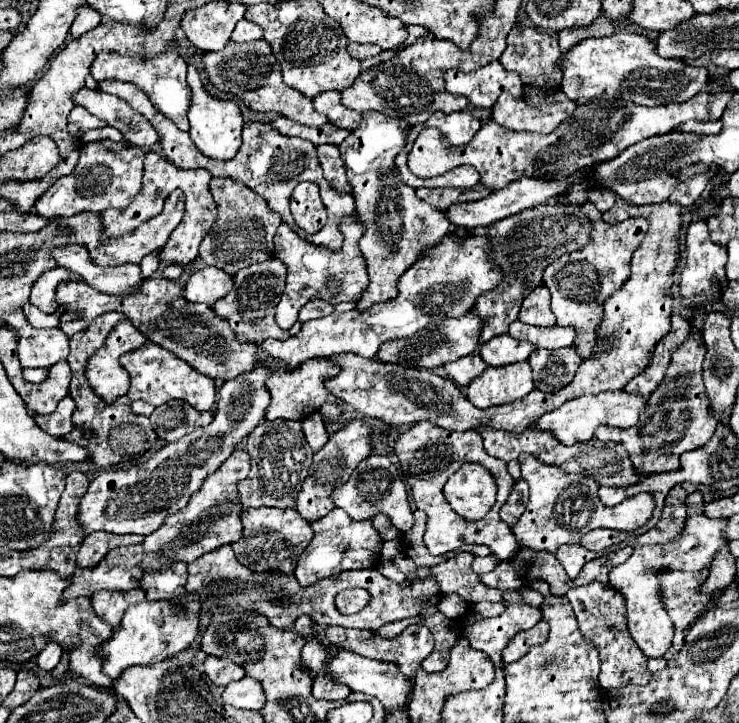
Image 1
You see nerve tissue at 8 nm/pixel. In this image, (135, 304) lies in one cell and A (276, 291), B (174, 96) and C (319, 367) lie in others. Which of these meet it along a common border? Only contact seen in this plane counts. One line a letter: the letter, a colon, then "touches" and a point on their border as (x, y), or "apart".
A: touches (232, 329)
B: apart
C: touches (283, 369)

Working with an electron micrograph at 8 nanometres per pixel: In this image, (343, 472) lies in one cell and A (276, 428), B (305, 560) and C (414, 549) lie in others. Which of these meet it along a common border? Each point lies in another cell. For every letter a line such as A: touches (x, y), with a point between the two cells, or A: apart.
A: touches (303, 480)
B: touches (323, 516)
C: apart

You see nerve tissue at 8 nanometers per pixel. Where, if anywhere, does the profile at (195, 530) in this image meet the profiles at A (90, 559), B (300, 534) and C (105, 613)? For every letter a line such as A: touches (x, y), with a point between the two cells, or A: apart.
A: touches (111, 550)
B: touches (242, 528)
C: touches (114, 590)

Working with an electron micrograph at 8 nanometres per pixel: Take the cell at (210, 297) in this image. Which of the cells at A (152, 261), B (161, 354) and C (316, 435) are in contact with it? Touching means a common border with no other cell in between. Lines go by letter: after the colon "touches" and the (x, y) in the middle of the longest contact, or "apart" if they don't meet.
A: apart
B: apart
C: apart

